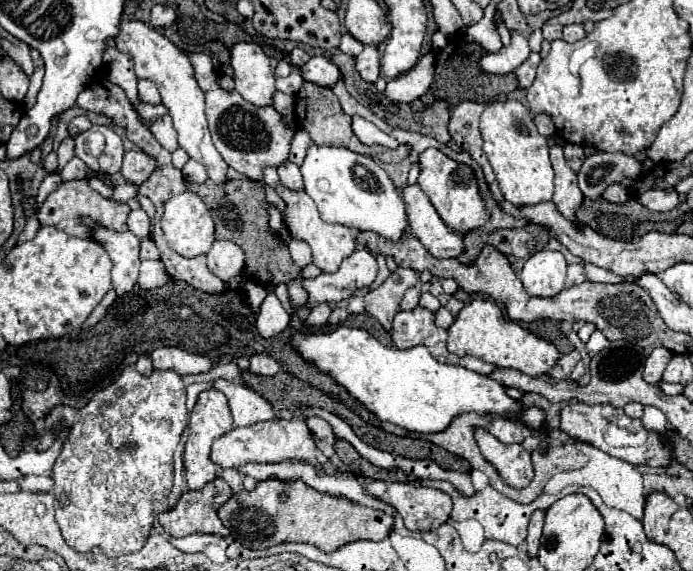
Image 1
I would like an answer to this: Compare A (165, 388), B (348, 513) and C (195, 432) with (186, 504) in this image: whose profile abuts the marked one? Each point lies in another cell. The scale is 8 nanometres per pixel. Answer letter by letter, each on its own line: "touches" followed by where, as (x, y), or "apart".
A: touches (161, 512)
B: touches (219, 517)
C: touches (204, 484)

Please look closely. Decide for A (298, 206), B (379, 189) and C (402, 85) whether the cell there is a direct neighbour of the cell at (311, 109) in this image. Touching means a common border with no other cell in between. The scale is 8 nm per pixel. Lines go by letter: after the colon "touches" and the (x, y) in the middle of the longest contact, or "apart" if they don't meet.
A: apart
B: touches (343, 146)
C: apart

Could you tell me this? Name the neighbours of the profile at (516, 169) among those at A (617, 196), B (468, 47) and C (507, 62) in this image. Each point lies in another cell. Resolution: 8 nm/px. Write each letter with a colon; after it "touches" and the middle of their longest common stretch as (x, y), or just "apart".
A: apart
B: touches (495, 98)
C: apart

